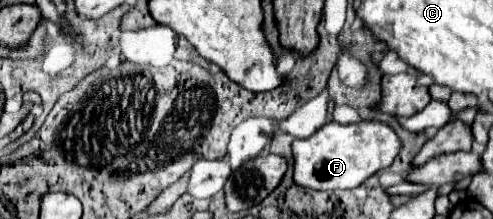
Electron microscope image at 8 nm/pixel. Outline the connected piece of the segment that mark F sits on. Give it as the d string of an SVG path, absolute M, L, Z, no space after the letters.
M363 120L357 124L327 122L311 138L293 142L295 170L293 178L299 186L311 190L341 190L357 188L369 176L393 164L401 150L401 140L389 124Z

